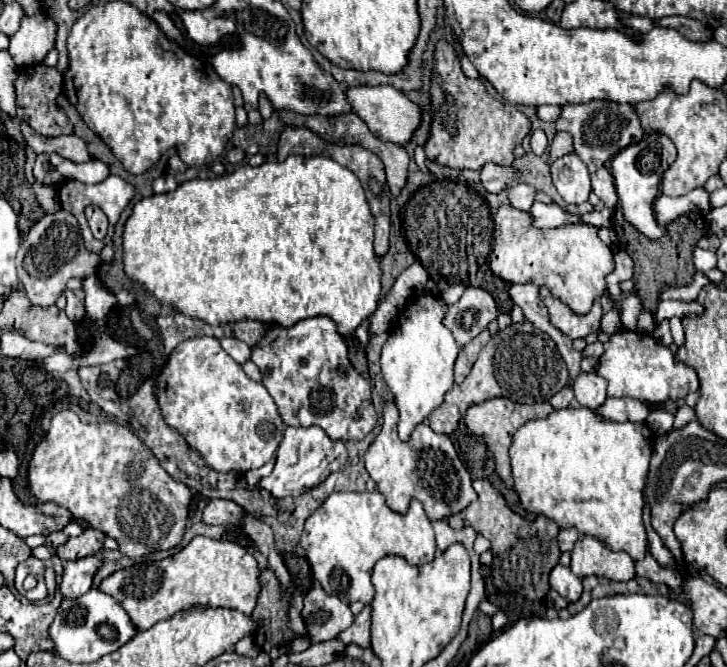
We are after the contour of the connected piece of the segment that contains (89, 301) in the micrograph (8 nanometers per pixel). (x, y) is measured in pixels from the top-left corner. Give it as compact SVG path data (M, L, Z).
M96 274L82 278L82 290L86 294L86 314L96 322L106 320L108 312L118 304L116 296L100 282Z

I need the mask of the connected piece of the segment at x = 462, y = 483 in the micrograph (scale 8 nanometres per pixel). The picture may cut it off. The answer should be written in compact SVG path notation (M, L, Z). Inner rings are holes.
M386 400L382 418L382 430L366 450L364 464L368 474L376 482L376 488L384 494L390 510L404 514L408 510L410 500L416 498L424 504L424 510L430 520L442 520L474 502L476 492L472 488L472 478L464 468L462 460L458 458L452 440L446 434L436 434L426 422L422 422L414 428L408 442L400 440L396 430L398 408L392 400Z

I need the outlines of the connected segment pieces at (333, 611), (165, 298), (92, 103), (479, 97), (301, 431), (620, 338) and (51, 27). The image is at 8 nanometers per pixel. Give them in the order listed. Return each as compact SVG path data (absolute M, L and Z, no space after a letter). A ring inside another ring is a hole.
M320 586L312 588L306 594L302 618L310 642L332 640L354 622L354 614L350 612L350 606L340 598L326 594Z
M290 154L284 162L264 162L260 166L242 164L232 174L218 176L218 178L194 178L184 184L180 184L174 192L168 194L154 194L150 198L140 200L134 206L132 216L124 224L124 270L126 276L134 282L140 282L144 290L154 294L162 304L176 306L182 314L200 318L212 326L226 324L234 320L258 320L266 324L280 324L280 326L292 326L304 318L312 316L328 316L334 320L338 332L342 336L354 332L368 316L374 314L380 300L382 290L382 268L380 258L376 256L372 248L372 228L374 218L370 214L364 188L360 180L344 166L334 162L328 156L296 156Z
M108 2L104 6L92 6L74 22L67 38L67 50L70 66L63 75L64 94L70 96L70 102L88 128L110 146L130 174L146 172L170 148L178 148L178 154L188 166L204 166L224 152L236 128L230 84L222 82L210 64L178 52L180 48L166 38L158 24L132 4Z
M440 40L434 48L434 62L432 62L432 80L430 80L430 114L432 114L432 124L430 124L430 138L424 144L426 158L448 166L448 168L470 168L470 170L480 170L486 162L496 162L496 164L512 164L514 162L514 148L522 144L524 136L530 134L530 120L526 114L522 114L514 104L498 102L494 100L486 90L484 84L478 80L470 80L464 76L460 62L456 58L454 48L446 42Z
M288 426L278 446L278 458L276 458L274 470L270 476L260 480L260 486L266 488L274 498L298 496L318 486L322 480L326 480L328 474L340 470L346 464L346 460L348 460L348 452L346 452L344 442L330 440L320 426L308 426L308 428Z
M620 330L610 336L610 342L604 344L604 354L600 356L600 368L596 370L600 376L608 380L608 396L610 398L636 398L646 404L660 404L668 398L678 400L690 392L700 388L698 374L684 362L678 362L674 354L658 344L650 334Z
M46 12L34 16L24 16L20 30L10 38L8 52L16 66L40 64L46 54L54 48L56 40L56 22Z

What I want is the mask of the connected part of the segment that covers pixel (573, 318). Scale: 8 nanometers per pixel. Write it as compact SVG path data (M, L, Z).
M546 286L540 288L540 298L548 306L550 312L550 322L562 330L568 338L586 338L592 332L600 330L600 320L602 316L612 308L612 298L610 294L602 294L594 300L592 310L588 314L574 314L560 298L554 298Z

